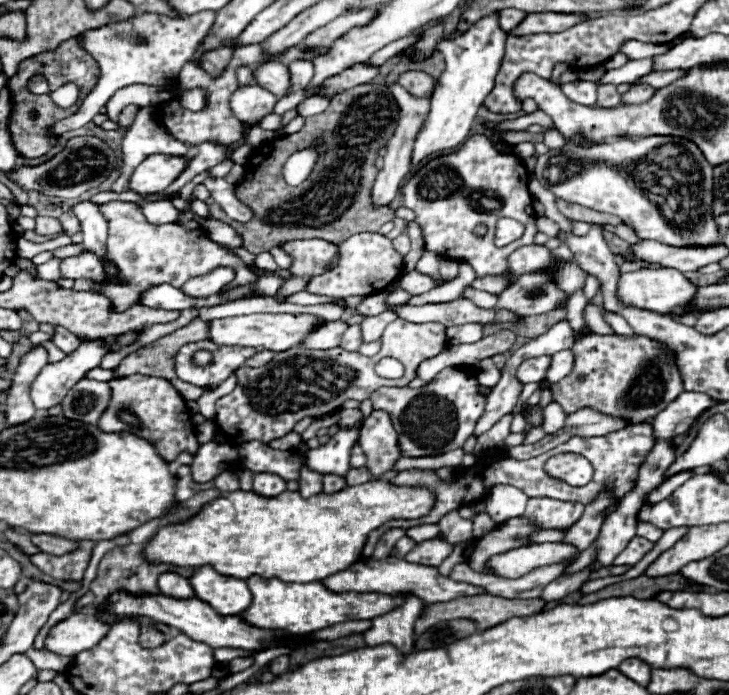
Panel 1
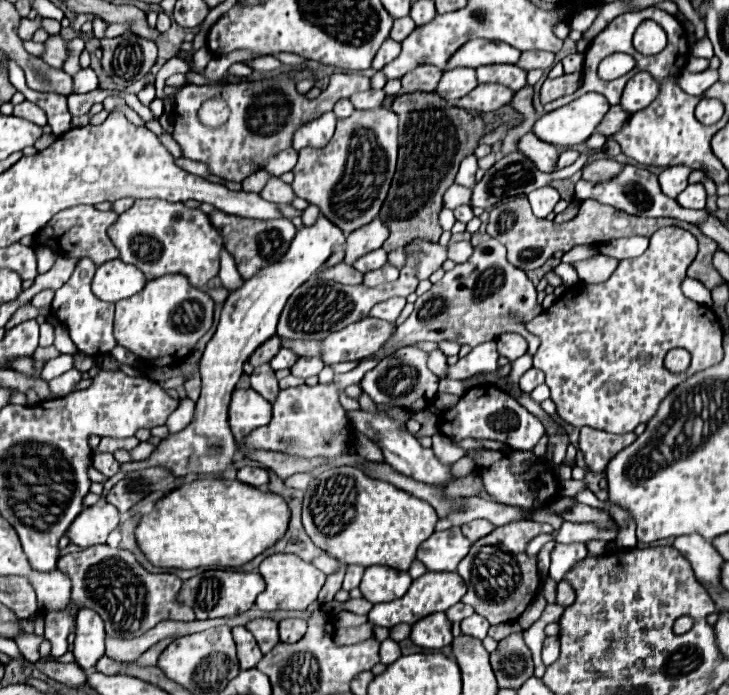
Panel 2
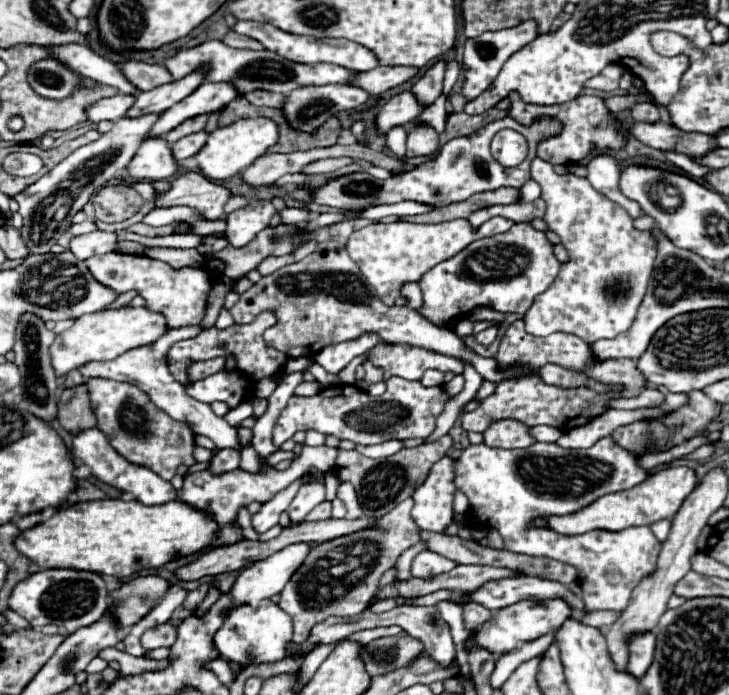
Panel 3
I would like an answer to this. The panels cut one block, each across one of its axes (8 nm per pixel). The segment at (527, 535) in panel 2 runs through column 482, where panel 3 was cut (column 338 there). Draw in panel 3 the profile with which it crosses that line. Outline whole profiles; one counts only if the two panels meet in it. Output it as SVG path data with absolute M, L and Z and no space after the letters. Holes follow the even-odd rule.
M412 498L398 504L386 516L376 518L374 528L364 528L350 536L340 536L338 540L328 540L314 544L302 562L302 568L294 572L290 584L280 592L278 606L288 612L294 620L294 642L306 642L314 624L326 620L328 616L356 616L360 614L368 600L378 588L378 580L386 570L390 570L406 546L416 544L418 526L410 516Z

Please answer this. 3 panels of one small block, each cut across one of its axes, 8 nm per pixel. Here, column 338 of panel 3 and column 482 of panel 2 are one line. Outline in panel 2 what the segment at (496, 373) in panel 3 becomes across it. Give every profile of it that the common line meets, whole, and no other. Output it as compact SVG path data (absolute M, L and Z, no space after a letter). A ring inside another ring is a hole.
M490 238L474 246L474 254L468 262L456 264L426 294L418 296L408 320L396 328L392 346L406 346L422 340L452 340L474 348L482 342L498 338L504 332L516 332L528 340L528 354L536 354L540 340L536 340L524 324L540 312L542 310L536 308L536 288L530 278L524 270L512 266L506 260L506 248L496 238ZM512 314L518 316L512 318Z

